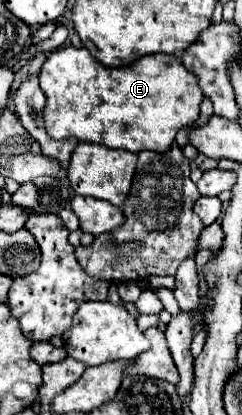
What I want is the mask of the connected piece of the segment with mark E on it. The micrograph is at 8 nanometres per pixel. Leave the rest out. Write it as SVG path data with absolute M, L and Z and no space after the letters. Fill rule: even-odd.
M61 46L43 62L39 80L41 90L47 96L45 128L51 138L77 138L81 142L95 142L107 148L125 148L135 154L141 150L167 152L175 140L175 134L199 118L199 104L203 100L203 92L197 88L197 78L191 76L181 60L173 54L149 54L129 66L109 68L97 62L85 48Z

